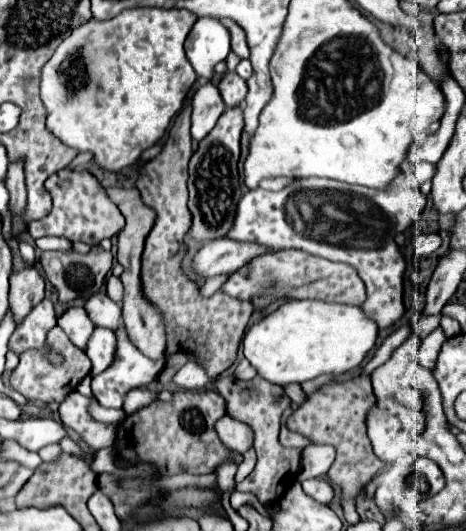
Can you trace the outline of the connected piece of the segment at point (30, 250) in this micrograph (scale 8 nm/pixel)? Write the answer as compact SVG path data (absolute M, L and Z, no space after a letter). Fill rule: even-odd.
M19 241L19 251L27 266L35 265L35 246Z

